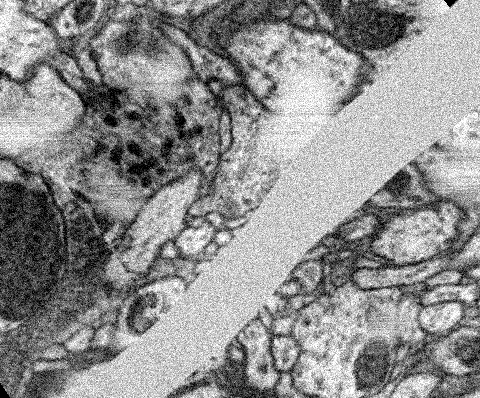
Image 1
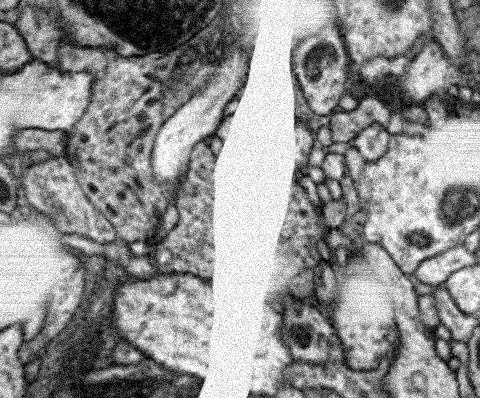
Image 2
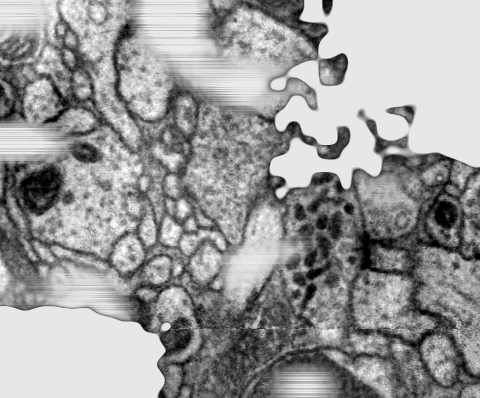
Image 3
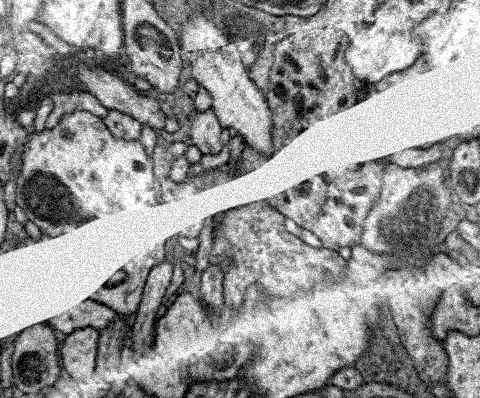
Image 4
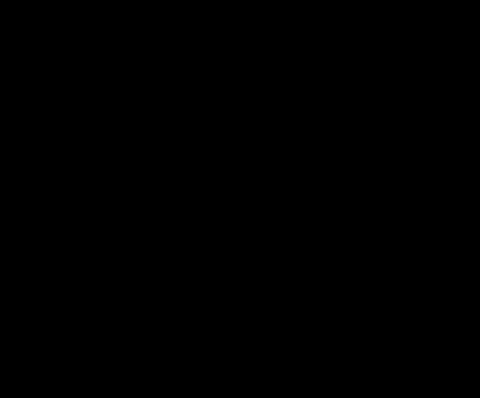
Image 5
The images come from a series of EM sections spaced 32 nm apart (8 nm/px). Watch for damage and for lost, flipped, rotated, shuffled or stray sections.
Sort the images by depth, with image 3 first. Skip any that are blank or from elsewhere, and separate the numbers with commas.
3, 2, 1, 4

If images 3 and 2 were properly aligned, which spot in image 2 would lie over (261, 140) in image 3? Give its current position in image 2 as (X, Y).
(196, 253)

